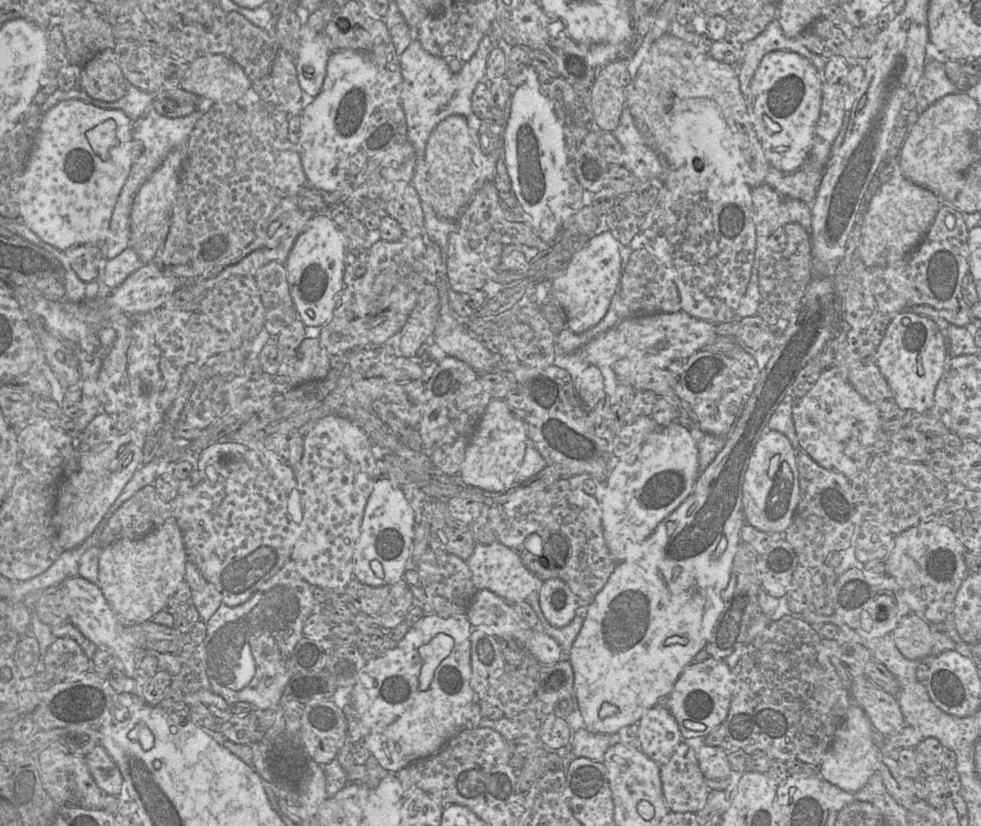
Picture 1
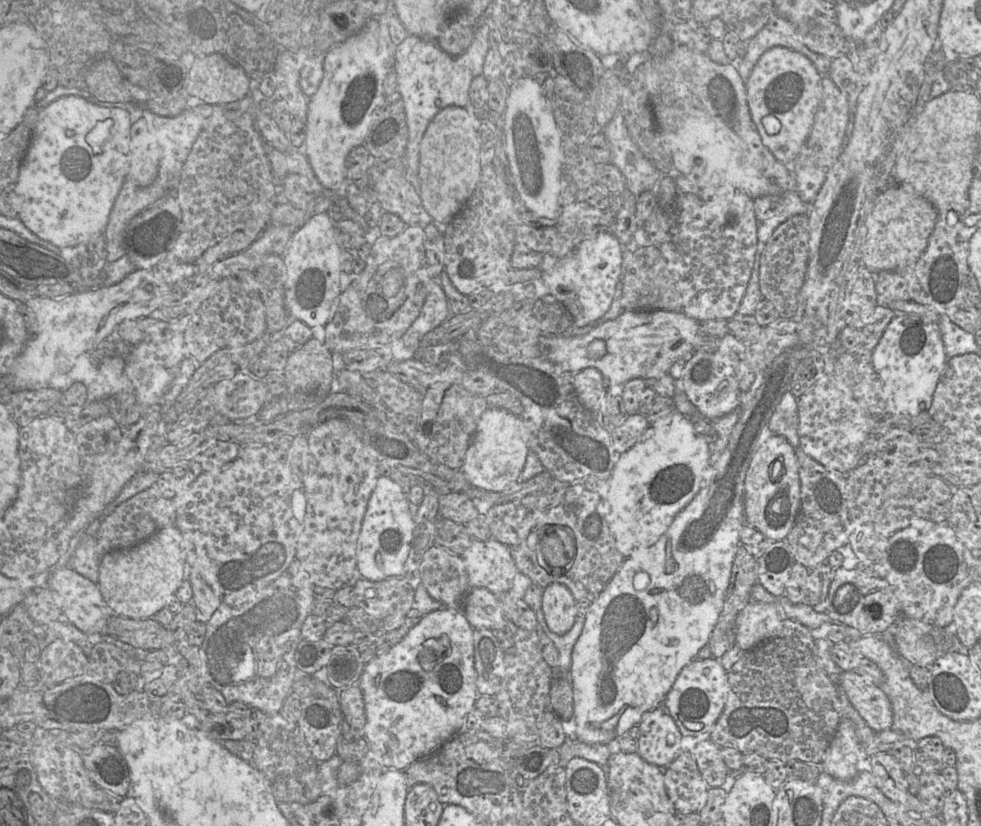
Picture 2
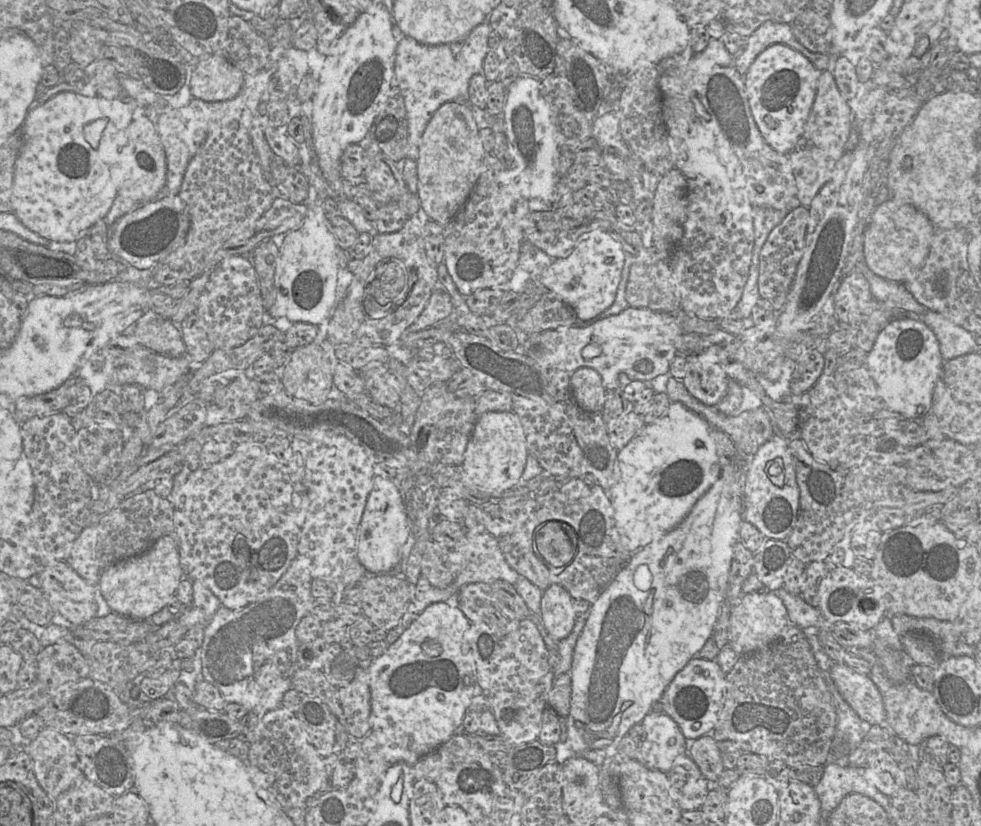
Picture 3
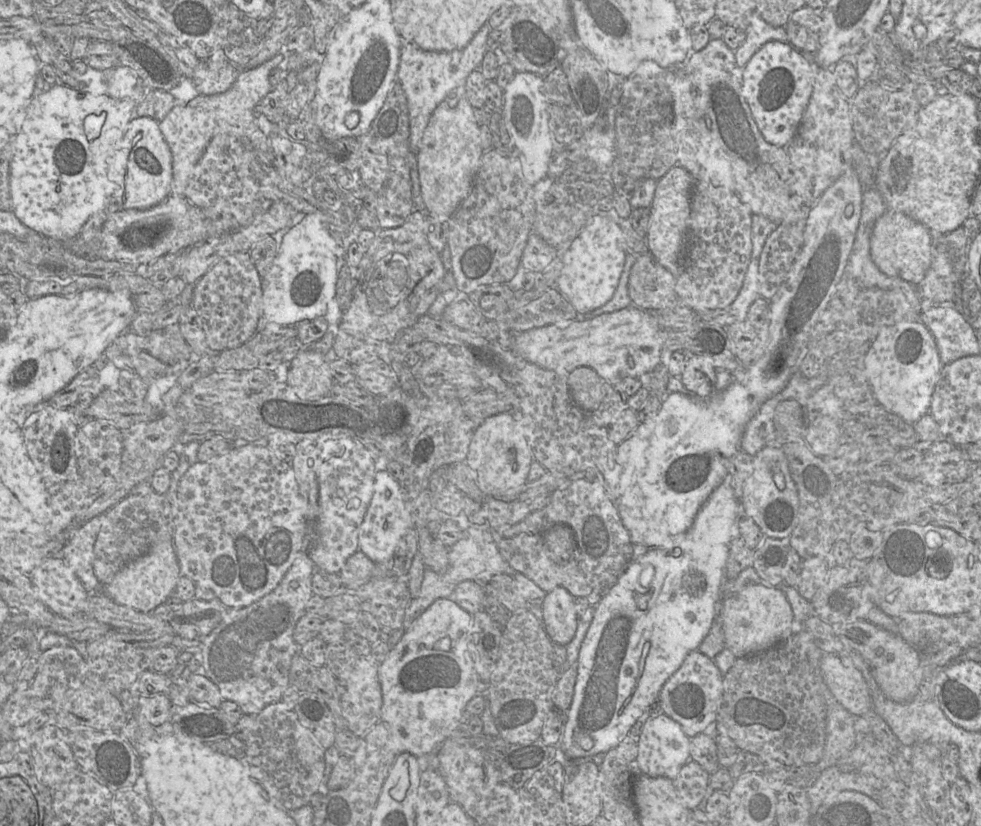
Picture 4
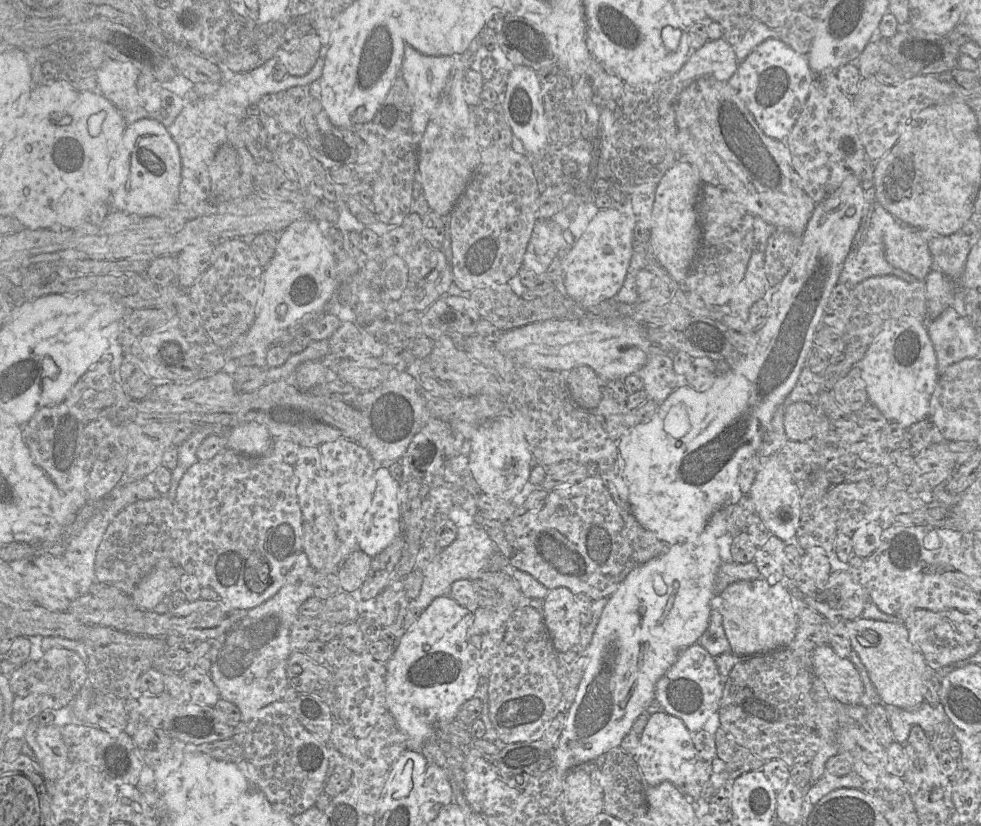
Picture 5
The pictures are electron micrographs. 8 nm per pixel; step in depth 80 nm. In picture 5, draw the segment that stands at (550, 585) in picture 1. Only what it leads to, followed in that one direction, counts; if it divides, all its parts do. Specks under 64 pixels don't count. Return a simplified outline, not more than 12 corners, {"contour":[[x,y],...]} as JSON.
{"contour":[[549,590],[542,617],[557,652],[572,649],[582,624],[574,594]]}

